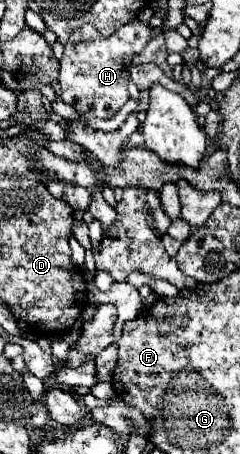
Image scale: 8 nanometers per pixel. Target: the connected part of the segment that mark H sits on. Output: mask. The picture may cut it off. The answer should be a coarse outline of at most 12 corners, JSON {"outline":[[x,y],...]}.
{"outline":[[84,25],[60,59],[62,101],[110,119],[130,99],[150,25],[102,37]]}

